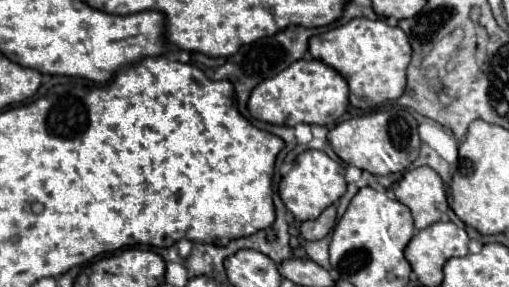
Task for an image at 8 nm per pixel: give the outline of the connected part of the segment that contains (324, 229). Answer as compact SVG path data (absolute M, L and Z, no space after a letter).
M333 204L329 208L325 208L319 218L301 222L301 238L305 238L305 240L321 240L321 238L325 238L333 230L335 218L337 218L337 208Z

